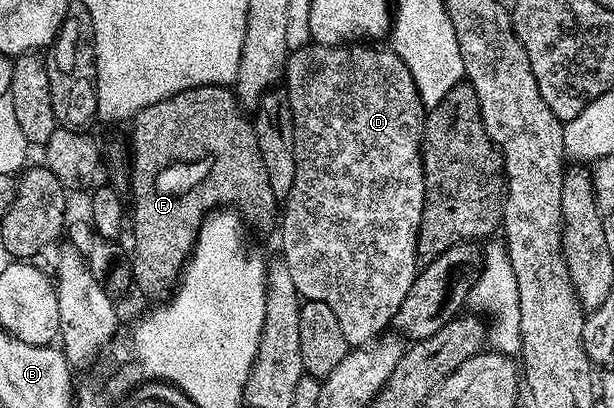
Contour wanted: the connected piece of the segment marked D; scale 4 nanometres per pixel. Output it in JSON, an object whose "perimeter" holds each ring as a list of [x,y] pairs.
{"perimeter":[[[309,43],[301,49],[289,52],[283,76],[283,80],[288,81],[288,85],[286,84],[288,106],[294,119],[294,187],[290,187],[290,195],[283,202],[282,216],[278,221],[281,253],[279,256],[286,271],[290,271],[290,279],[294,279],[294,287],[301,298],[326,303],[326,307],[334,311],[338,327],[342,327],[342,335],[346,335],[349,346],[352,347],[365,345],[373,338],[381,336],[391,326],[395,313],[406,298],[411,284],[414,283],[418,272],[416,236],[420,230],[424,210],[424,168],[420,162],[420,142],[426,113],[421,106],[416,84],[406,63],[402,63],[397,53],[376,48],[380,47],[369,47],[364,43],[331,47]]]}

